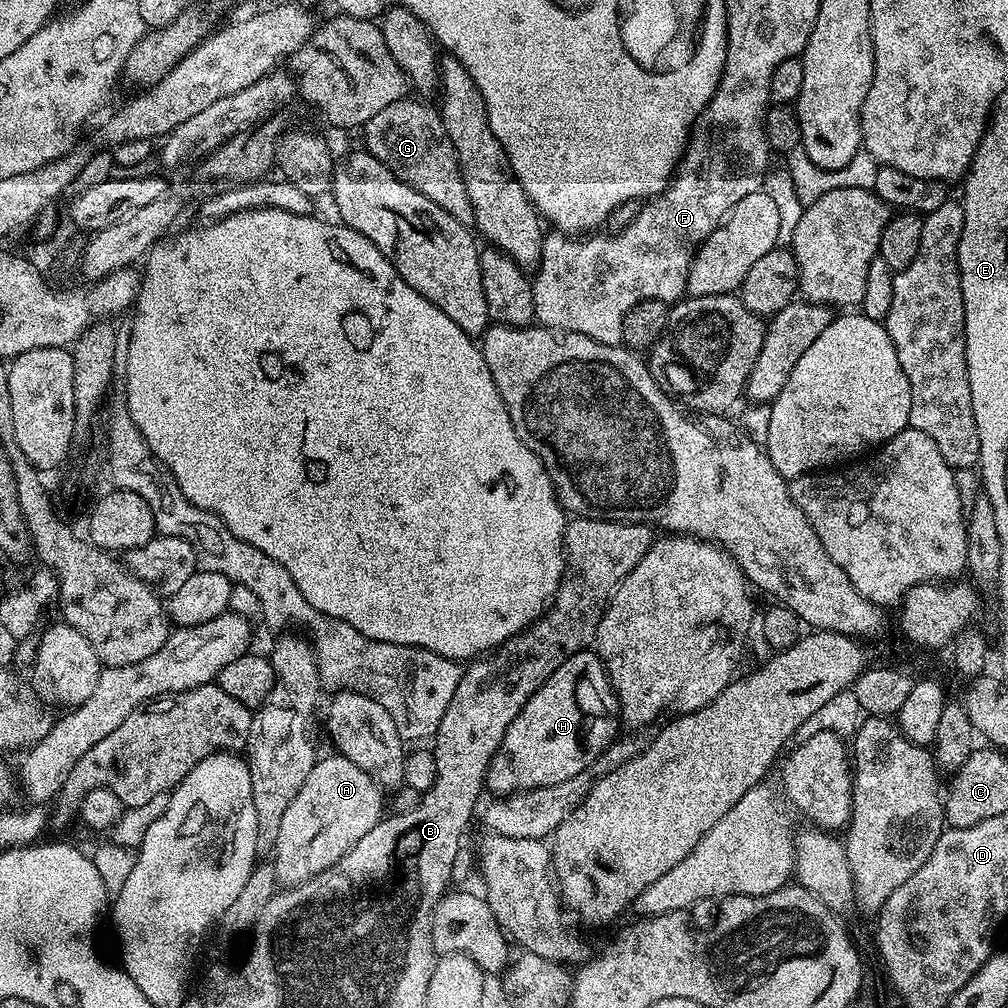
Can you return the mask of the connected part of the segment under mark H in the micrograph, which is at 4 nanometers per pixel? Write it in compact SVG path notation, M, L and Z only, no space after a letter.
M585 650L567 656L552 673L544 677L543 684L526 702L523 710L512 719L486 773L486 788L492 794L523 792L526 788L554 786L554 782L566 782L578 774L592 760L605 755L608 743L616 736L618 712L614 707L614 693L608 683L604 661L595 651Z

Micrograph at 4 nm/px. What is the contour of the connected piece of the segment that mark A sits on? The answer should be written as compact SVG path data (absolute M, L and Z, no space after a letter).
M331 755L316 760L282 816L272 863L276 881L283 887L301 884L328 869L383 817L384 794L373 777L345 756Z

